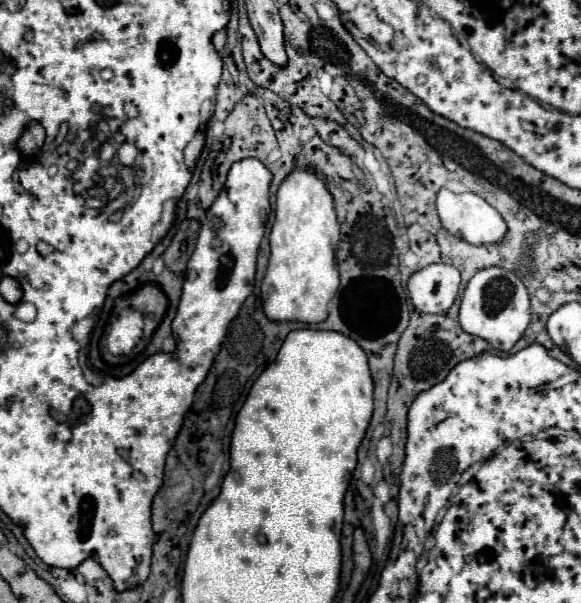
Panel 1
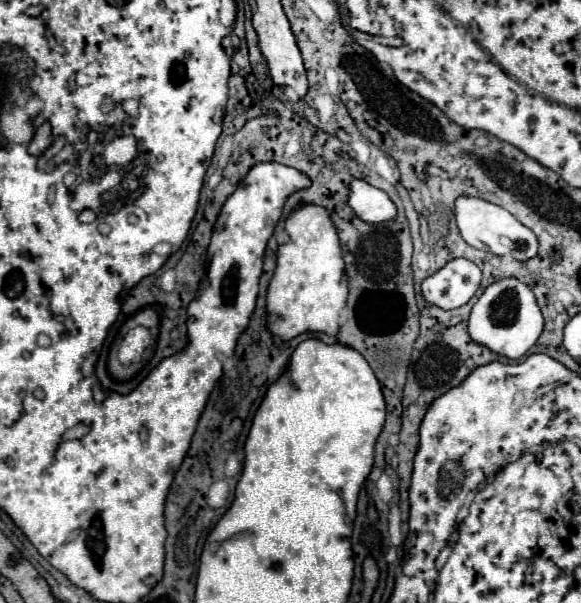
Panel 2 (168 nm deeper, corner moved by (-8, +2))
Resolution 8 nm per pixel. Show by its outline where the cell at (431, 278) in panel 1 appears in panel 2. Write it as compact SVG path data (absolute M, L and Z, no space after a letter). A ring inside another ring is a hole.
M467 258L449 260L439 272L425 278L421 288L429 304L453 310L467 304L481 286L481 270Z

